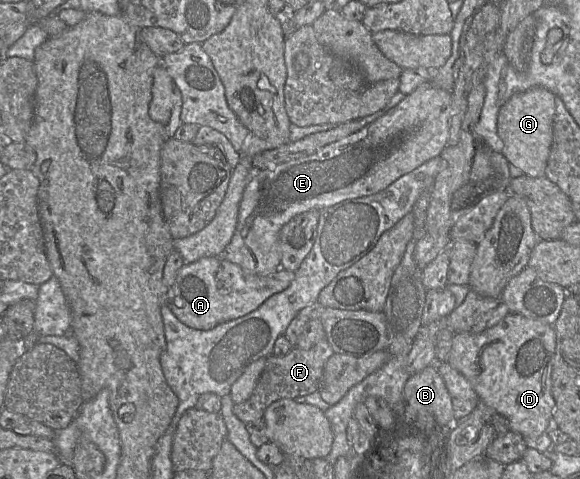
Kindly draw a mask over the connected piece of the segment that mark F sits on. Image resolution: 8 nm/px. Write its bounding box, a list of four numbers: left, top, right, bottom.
[233,338,334,424]

